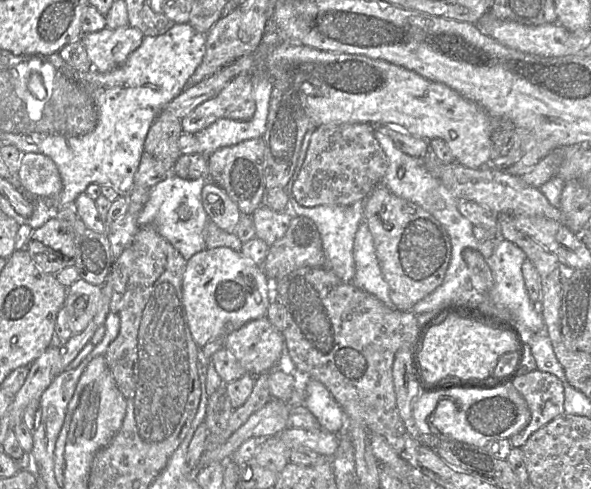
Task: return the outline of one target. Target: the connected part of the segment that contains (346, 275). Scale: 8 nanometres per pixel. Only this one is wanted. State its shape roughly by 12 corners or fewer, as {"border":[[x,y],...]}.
{"border":[[314,129],[306,132],[284,188],[286,211],[317,226],[325,267],[343,282],[355,275],[353,247],[365,200],[306,207],[292,188]]}

